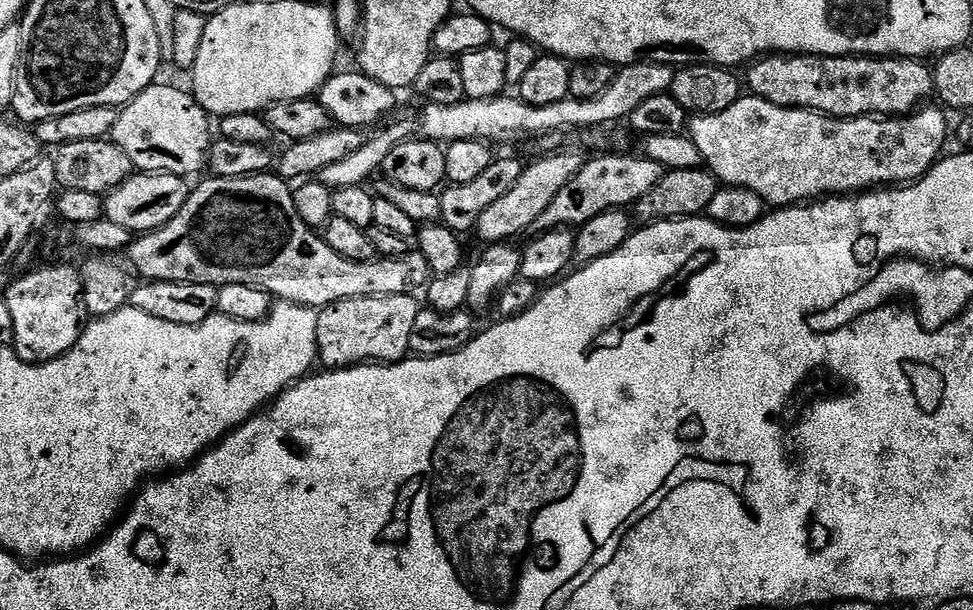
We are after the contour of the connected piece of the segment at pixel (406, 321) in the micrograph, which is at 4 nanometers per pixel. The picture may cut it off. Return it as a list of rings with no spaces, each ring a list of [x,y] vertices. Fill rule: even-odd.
[[[371,296],[350,298],[329,308],[319,309],[319,363],[325,369],[355,368],[369,362],[395,364],[410,352],[410,334],[414,334],[414,320],[422,311],[416,296]]]

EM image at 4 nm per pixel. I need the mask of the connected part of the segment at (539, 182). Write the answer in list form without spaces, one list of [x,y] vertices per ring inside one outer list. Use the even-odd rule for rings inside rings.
[[[556,152],[553,156],[544,156],[541,160],[529,163],[524,169],[522,178],[518,183],[498,202],[493,202],[482,218],[478,218],[474,232],[484,239],[485,245],[503,244],[515,241],[515,236],[520,236],[524,231],[535,229],[538,218],[546,211],[546,206],[562,194],[562,190],[569,185],[570,181],[582,170],[585,157],[580,157],[576,152]]]

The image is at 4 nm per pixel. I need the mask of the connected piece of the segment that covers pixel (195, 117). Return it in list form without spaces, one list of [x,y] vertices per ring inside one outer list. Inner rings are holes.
[[[157,82],[119,109],[110,139],[126,150],[133,169],[192,178],[195,172],[205,171],[208,162],[214,139],[208,123],[208,113],[191,91]]]

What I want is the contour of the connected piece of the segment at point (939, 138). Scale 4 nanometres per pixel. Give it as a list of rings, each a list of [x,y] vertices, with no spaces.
[[[744,94],[738,102],[734,102],[734,106],[730,106],[730,110],[709,116],[693,115],[690,135],[708,171],[716,175],[721,185],[745,188],[764,199],[765,205],[782,209],[821,198],[863,194],[885,186],[907,186],[923,178],[941,159],[948,136],[950,140],[949,113],[940,106],[927,107],[921,106],[906,116],[859,116],[840,120],[836,116],[824,116],[805,108],[774,106],[774,102]]]

